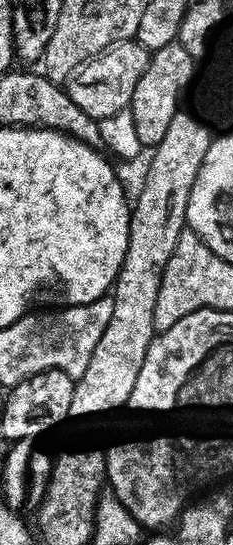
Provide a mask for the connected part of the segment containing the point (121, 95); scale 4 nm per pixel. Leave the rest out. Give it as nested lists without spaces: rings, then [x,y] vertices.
[[[136,38],[113,44],[73,72],[67,83],[71,101],[75,101],[87,117],[98,121],[126,110],[135,93],[135,85],[139,85],[139,79],[143,77],[143,69],[147,69],[150,54],[150,48]]]

